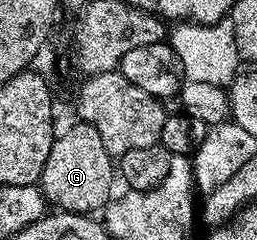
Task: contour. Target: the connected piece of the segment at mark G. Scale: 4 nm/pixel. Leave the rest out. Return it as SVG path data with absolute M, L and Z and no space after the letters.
M74 121L63 135L61 132L55 138L52 153L48 153L48 161L44 161L40 188L51 208L70 211L74 215L93 216L101 212L110 202L112 198L110 190L114 187L114 179L116 183L116 163L108 149L104 149L100 133L96 133L92 125Z

